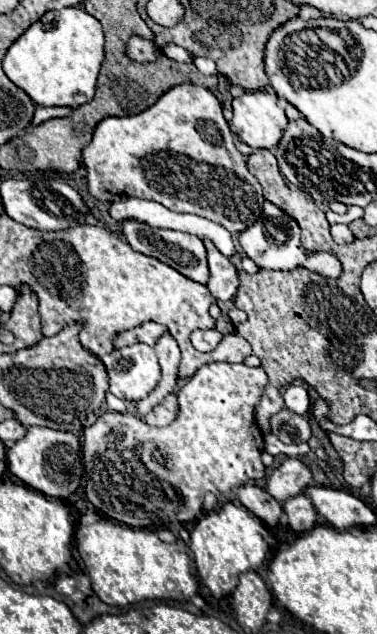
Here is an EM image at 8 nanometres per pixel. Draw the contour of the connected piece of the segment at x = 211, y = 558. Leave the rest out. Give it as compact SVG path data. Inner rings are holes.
M226 503L220 511L204 515L196 523L190 533L189 548L200 581L216 599L225 597L236 589L240 573L256 569L264 563L268 553L266 535L269 535L269 530L258 517L232 503Z

